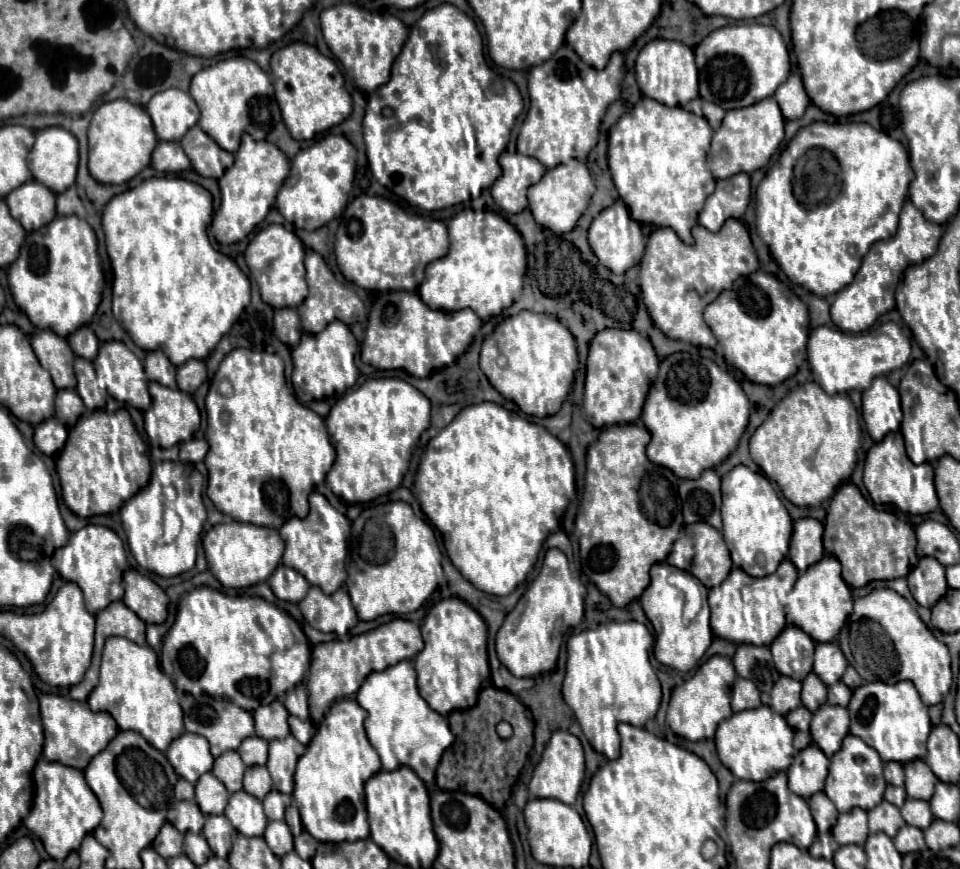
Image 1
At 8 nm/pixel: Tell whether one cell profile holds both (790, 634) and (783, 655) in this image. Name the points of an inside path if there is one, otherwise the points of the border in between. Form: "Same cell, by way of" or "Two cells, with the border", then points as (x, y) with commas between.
Same cell, by way of (782, 650)

